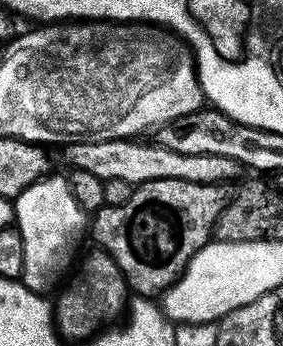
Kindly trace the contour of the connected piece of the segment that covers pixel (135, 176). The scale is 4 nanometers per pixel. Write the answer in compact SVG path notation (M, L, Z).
M131 138L109 139L104 142L68 141L63 154L67 157L68 167L93 172L101 181L125 180L130 186L140 186L142 182L149 180L193 180L197 184L220 184L234 183L234 178L241 173L241 167L237 160L229 156L213 156L212 154L186 154L185 152L173 152L169 148L151 142L139 142L143 140L132 140Z

